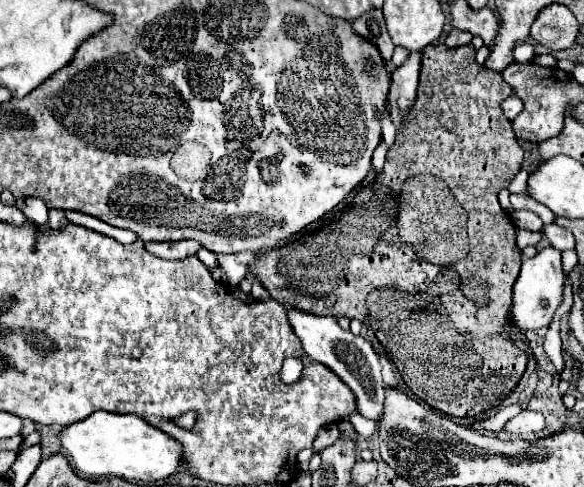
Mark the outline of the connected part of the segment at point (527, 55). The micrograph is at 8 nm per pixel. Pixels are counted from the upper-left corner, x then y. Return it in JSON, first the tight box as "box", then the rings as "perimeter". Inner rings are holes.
{"box":[513,42,537,62],"perimeter":[[[527,42],[519,44],[515,50],[513,50],[513,56],[515,56],[515,62],[533,62],[533,58],[537,56],[535,54],[535,48]]]}

